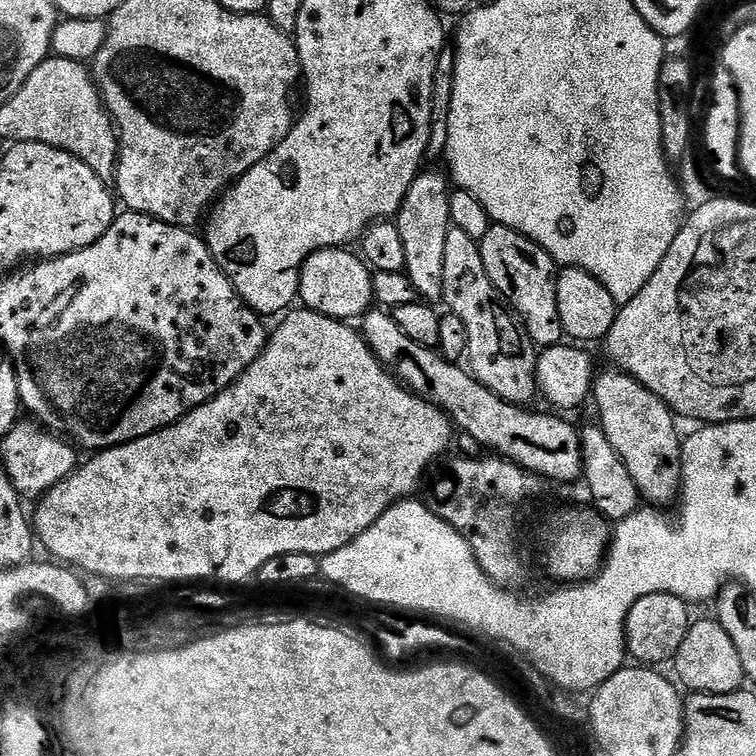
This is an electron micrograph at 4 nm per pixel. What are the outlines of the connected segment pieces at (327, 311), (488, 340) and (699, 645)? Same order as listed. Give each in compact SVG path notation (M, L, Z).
M347 247L318 250L306 258L300 271L299 303L307 311L317 312L335 320L356 322L373 307L373 269Z
M450 227L446 234L442 278L443 303L448 303L449 310L464 323L464 332L468 335L467 367L472 375L479 384L486 385L502 399L517 406L531 405L531 400L538 396L538 349L494 286L494 282L490 282L490 274L486 274L486 266L482 262L480 241L470 238L470 234L462 230Z
M715 618L700 620L689 627L686 638L682 638L682 646L678 646L674 657L676 664L675 679L692 694L703 694L706 696L717 696L727 692L741 691L746 677L742 670L742 661L738 659L738 650L730 634L722 630L722 626Z

